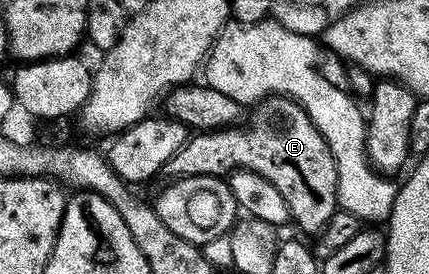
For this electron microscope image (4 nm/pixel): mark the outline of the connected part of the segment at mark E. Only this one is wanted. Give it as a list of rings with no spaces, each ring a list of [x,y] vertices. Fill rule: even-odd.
[[[271,94],[269,98],[262,98],[249,107],[241,124],[226,127],[225,130],[207,130],[187,137],[186,143],[167,160],[165,173],[170,173],[171,179],[191,178],[192,176],[226,176],[237,170],[251,170],[258,173],[277,192],[283,196],[290,210],[293,225],[307,230],[311,236],[317,235],[323,227],[329,224],[335,211],[339,209],[336,196],[336,160],[332,160],[332,152],[320,136],[320,132],[312,124],[308,112],[298,102],[285,98],[283,94]]]

